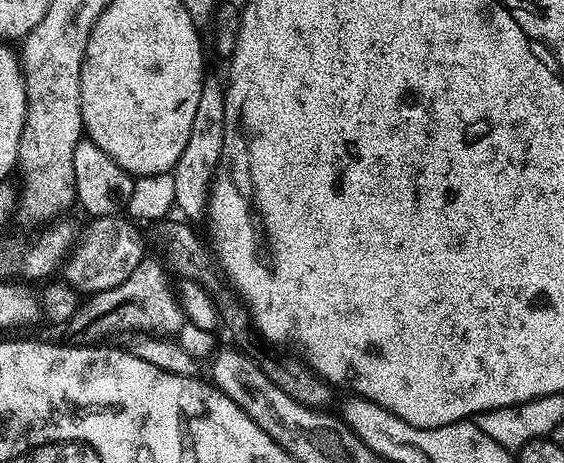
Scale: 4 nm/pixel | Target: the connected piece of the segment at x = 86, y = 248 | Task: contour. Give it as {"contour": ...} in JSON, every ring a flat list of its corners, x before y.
{"contour":[[123,214,102,215,91,220,88,233,76,245,63,268,63,278,82,293,113,289,122,285,146,257,141,228]]}

